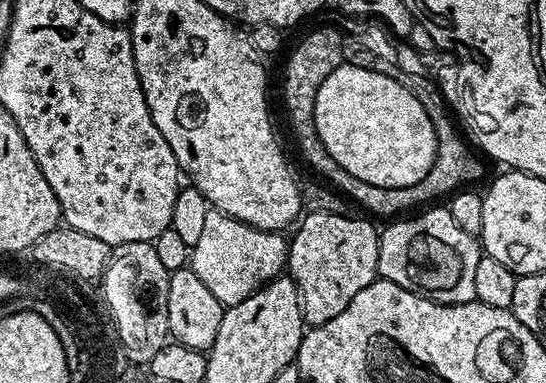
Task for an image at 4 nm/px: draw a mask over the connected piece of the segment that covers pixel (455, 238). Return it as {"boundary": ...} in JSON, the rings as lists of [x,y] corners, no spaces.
{"boundary":[[[437,204],[412,216],[398,217],[386,226],[389,227],[382,229],[377,239],[380,277],[445,306],[474,301],[475,268],[479,268],[483,251],[474,235],[463,232],[463,228],[455,224],[448,208]]]}

